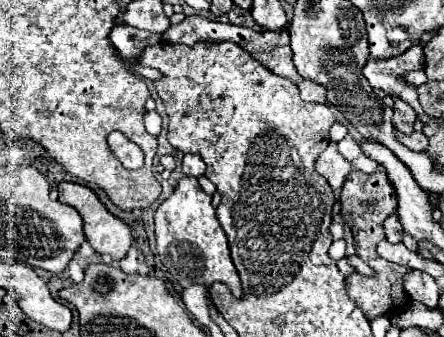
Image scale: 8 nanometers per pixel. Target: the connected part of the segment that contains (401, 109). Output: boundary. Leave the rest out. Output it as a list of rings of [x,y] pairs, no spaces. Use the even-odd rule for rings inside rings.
[[[393,97],[395,99],[395,105],[393,105],[393,111],[395,111],[395,115],[393,115],[393,125],[401,131],[401,133],[405,133],[405,135],[409,135],[409,133],[413,133],[415,129],[413,129],[413,123],[417,121],[417,113],[411,109],[411,107],[407,107],[407,103],[403,103],[399,97]]]

